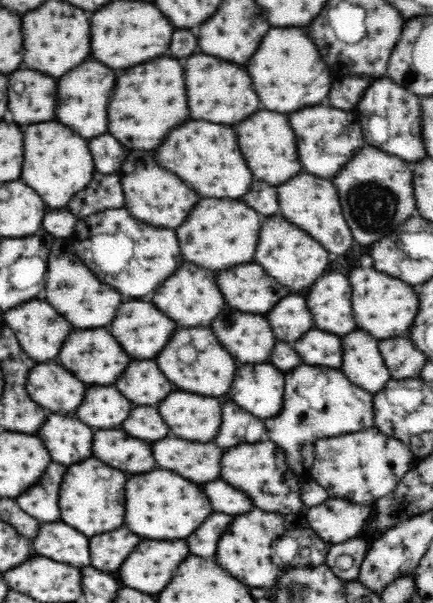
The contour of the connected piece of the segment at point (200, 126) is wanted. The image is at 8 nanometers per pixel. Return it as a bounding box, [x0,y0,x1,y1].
[154,121,253,197]

